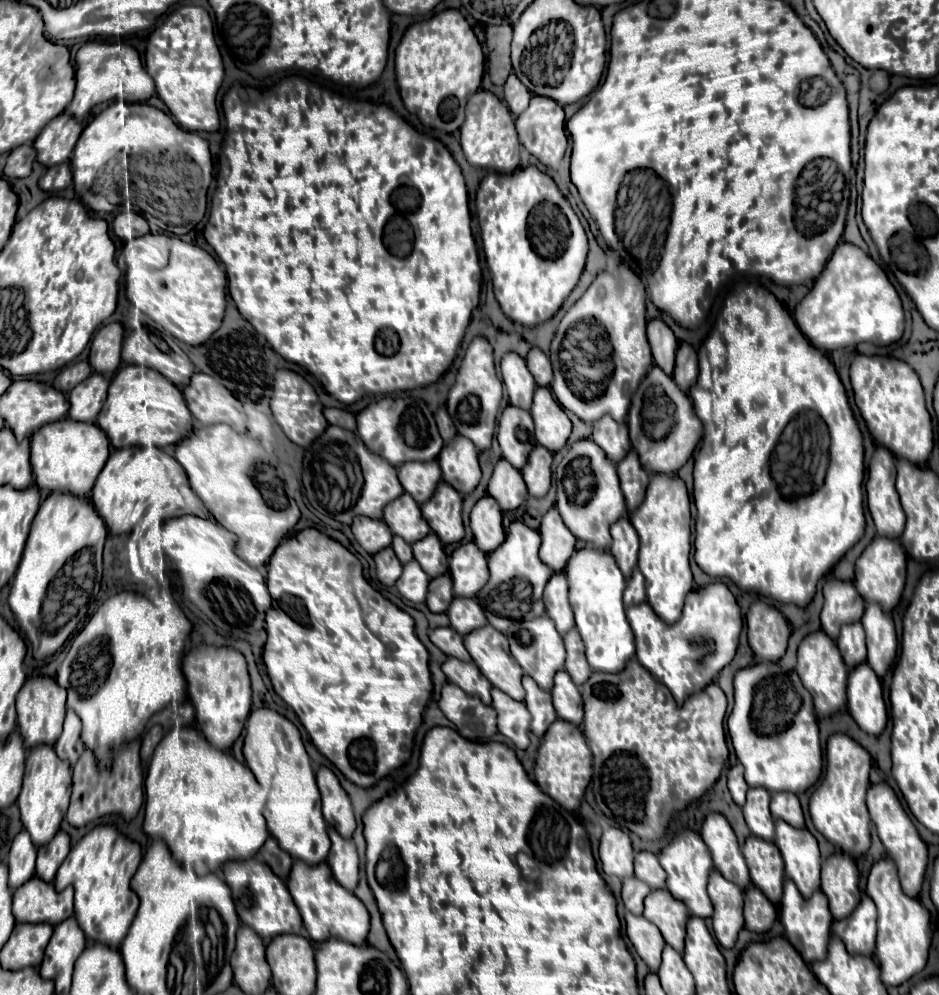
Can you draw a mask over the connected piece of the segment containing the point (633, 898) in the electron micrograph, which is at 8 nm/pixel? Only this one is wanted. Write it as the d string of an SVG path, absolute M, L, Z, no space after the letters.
M630 876L628 880L622 880L622 902L626 906L626 910L634 912L634 914L642 914L644 910L644 896L648 894L648 886L640 884L640 880L636 880L636 876Z

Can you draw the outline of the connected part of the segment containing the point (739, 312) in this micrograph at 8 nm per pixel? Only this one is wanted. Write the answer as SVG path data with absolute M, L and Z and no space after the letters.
M738 284L734 292L728 294L722 306L722 324L720 334L708 334L698 350L700 372L696 384L690 388L690 398L694 404L694 412L704 426L704 434L700 446L694 454L694 504L698 510L696 518L696 554L694 560L698 566L714 578L728 578L738 584L742 590L756 590L764 596L772 596L786 604L806 606L816 590L816 582L822 574L826 574L864 534L866 516L862 506L862 480L864 480L864 446L858 422L854 420L852 408L846 398L846 390L838 378L834 364L824 352L816 352L796 322L788 314L788 310L780 304L772 292L764 286L744 286Z

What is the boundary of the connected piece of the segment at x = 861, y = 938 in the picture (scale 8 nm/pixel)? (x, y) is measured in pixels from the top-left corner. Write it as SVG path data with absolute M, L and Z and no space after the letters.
M864 894L856 910L844 918L834 922L836 936L840 936L852 954L874 954L874 942L876 942L876 904L874 900Z

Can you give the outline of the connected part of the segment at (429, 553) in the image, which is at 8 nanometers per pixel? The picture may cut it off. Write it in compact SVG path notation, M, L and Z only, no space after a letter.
M434 532L424 536L424 540L416 540L416 544L412 544L412 550L414 558L430 578L440 576L448 570L448 556L444 552L444 544Z

